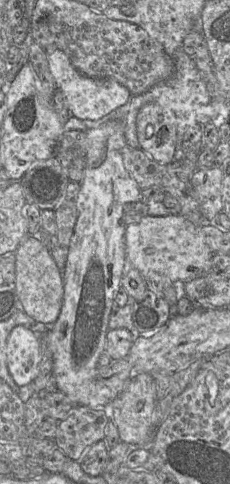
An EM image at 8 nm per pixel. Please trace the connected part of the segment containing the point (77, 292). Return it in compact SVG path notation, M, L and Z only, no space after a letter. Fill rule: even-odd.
M106 121L86 130L87 155L81 188L77 198L78 216L68 255L62 271L64 294L61 311L47 332L47 346L52 353L54 387L66 395L76 406L105 407L118 394L114 394L98 379L98 361L105 352L109 318L114 298L121 288L125 268L124 205L141 201L141 189L123 163L122 150L127 146L122 122Z

